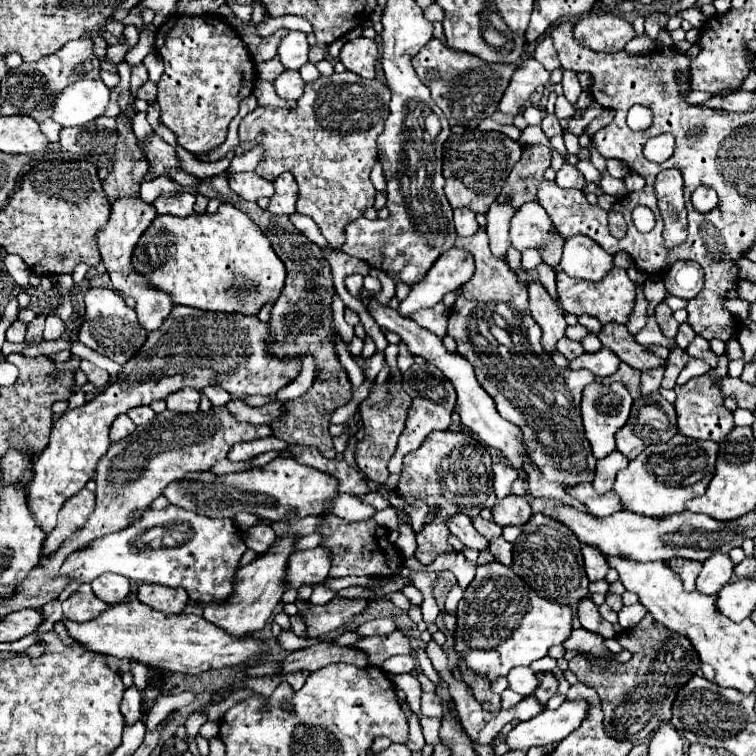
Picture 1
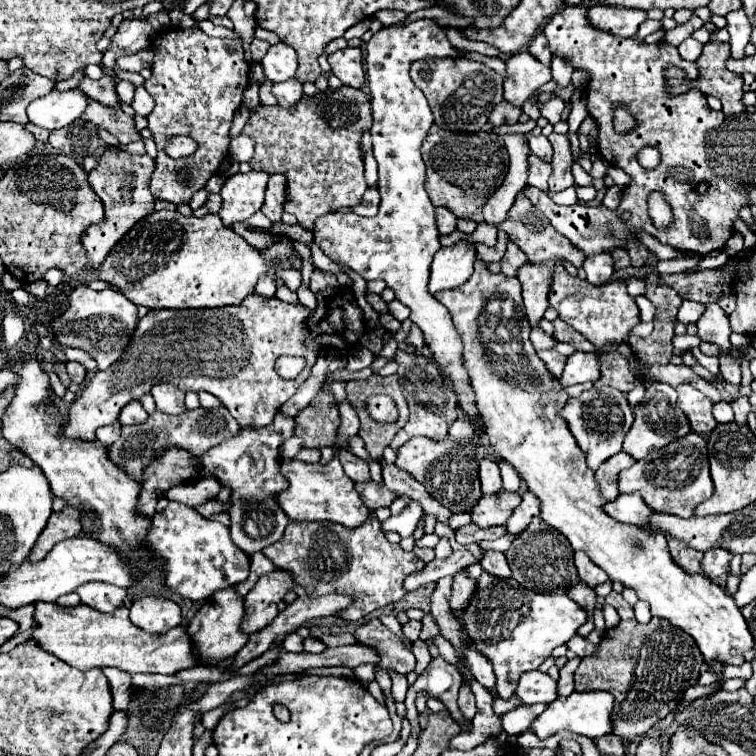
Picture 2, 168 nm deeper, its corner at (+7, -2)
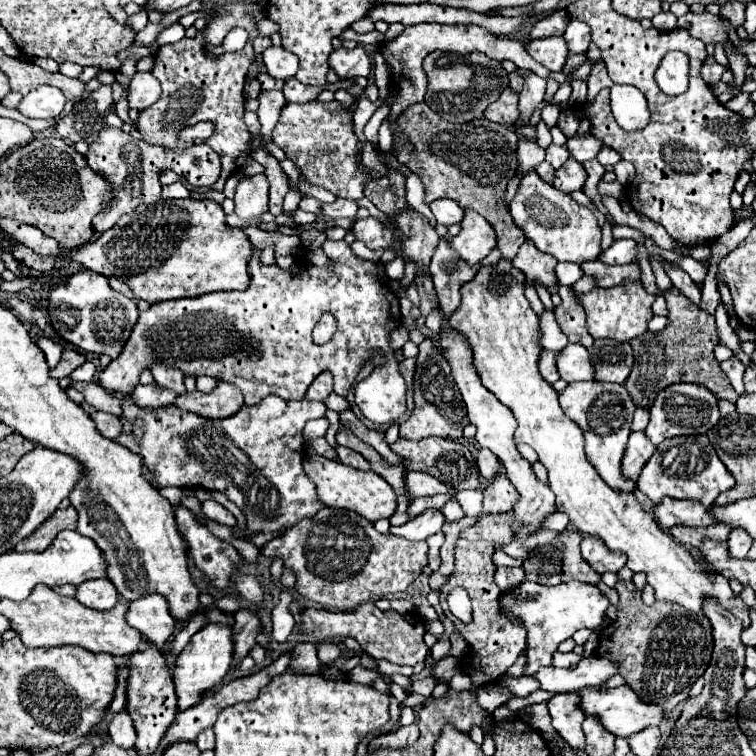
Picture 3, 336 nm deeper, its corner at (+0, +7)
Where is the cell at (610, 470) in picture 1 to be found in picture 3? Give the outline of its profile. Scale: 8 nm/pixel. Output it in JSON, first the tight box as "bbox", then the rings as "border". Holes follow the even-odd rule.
{"bbox":[623,431,657,481],"border":[[[643,431],[631,433],[625,455],[623,455],[623,477],[627,477],[629,481],[635,481],[639,477],[641,467],[645,465],[645,461],[649,461],[655,449],[657,447],[647,439]]]}

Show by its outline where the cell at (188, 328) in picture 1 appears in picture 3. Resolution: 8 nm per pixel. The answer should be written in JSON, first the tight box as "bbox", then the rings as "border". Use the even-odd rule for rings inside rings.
{"bbox":[97,241,401,405],"border":[[[325,241],[323,251],[329,259],[333,259],[335,267],[321,269],[305,265],[305,269],[299,269],[297,275],[289,275],[277,265],[261,265],[259,257],[255,255],[251,259],[251,285],[243,293],[209,293],[203,297],[175,299],[151,305],[139,315],[139,321],[135,323],[133,333],[125,343],[121,355],[99,373],[97,383],[105,391],[127,393],[139,385],[139,375],[143,369],[151,369],[151,365],[165,361],[169,365],[175,363],[175,367],[181,369],[185,375],[209,375],[217,381],[227,381],[239,387],[245,395],[247,405],[255,405],[269,395],[277,395],[281,399],[303,399],[305,389],[321,371],[331,371],[335,375],[335,391],[339,395],[347,395],[361,365],[371,359],[375,349],[383,351],[385,357],[389,353],[393,355],[387,335],[391,329],[397,327],[397,319],[401,325],[399,299],[389,293],[385,283],[379,283],[375,263],[357,259],[347,243]],[[325,311],[331,311],[337,317],[337,331],[335,337],[325,345],[315,345],[311,339],[311,331]]]}

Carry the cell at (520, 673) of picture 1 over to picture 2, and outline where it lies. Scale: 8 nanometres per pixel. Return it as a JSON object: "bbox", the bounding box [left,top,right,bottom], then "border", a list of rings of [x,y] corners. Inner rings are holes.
{"bbox":[516,670,558,704],"border":[[[540,670],[524,672],[520,676],[516,694],[524,704],[536,704],[536,702],[550,704],[552,700],[558,698],[558,682]]]}

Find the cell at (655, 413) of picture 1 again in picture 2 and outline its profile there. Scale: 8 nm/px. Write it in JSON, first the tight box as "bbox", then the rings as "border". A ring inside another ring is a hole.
{"bbox":[622,382,692,460],"border":[[[654,382],[654,384],[648,386],[642,402],[634,410],[634,424],[632,424],[630,432],[624,438],[622,450],[632,454],[632,458],[642,460],[646,454],[650,454],[654,450],[660,450],[662,446],[674,442],[674,440],[678,440],[682,436],[688,436],[690,432],[692,432],[690,422],[688,422],[686,414],[676,404],[676,390],[672,386],[668,386],[668,384]]]}

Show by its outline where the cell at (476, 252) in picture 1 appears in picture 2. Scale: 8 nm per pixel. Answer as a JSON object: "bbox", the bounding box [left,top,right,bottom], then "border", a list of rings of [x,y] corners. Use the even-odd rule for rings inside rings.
{"bbox":[434,258,754,664],"border":[[[478,258],[476,266],[474,266],[474,274],[468,282],[460,284],[458,288],[434,294],[434,296],[438,302],[442,302],[448,308],[448,312],[452,314],[452,322],[462,336],[464,362],[468,366],[468,372],[472,374],[472,388],[476,390],[476,402],[480,406],[480,414],[490,428],[486,432],[490,446],[496,456],[504,458],[508,464],[512,464],[516,468],[516,472],[526,482],[526,486],[542,500],[542,520],[546,524],[550,524],[552,528],[560,530],[568,538],[568,542],[572,544],[574,550],[586,552],[588,558],[592,558],[592,562],[596,562],[596,566],[600,566],[610,576],[610,580],[622,582],[626,588],[636,590],[640,600],[650,602],[652,616],[666,618],[672,622],[672,626],[678,626],[678,628],[686,630],[688,634],[692,634],[692,638],[696,638],[696,644],[700,646],[706,662],[720,658],[720,662],[724,662],[724,664],[742,664],[744,652],[752,648],[754,640],[752,640],[752,634],[746,626],[746,620],[744,620],[740,608],[734,604],[734,598],[724,594],[724,590],[714,580],[704,578],[704,574],[688,574],[688,572],[680,570],[680,566],[676,566],[676,562],[672,560],[672,554],[668,550],[664,534],[644,534],[640,528],[620,524],[604,512],[602,506],[604,506],[604,502],[608,504],[608,500],[602,496],[600,486],[596,486],[598,482],[594,478],[594,472],[588,470],[588,466],[586,466],[584,452],[580,450],[580,446],[572,438],[566,422],[558,416],[558,410],[568,400],[568,394],[564,392],[560,382],[548,374],[544,362],[538,358],[532,342],[528,340],[530,324],[528,324],[524,308],[522,308],[520,282],[516,278],[506,278],[504,274],[488,272],[486,262]],[[492,296],[510,298],[514,302],[512,306],[516,306],[516,314],[520,314],[520,338],[510,340],[510,342],[516,342],[518,346],[512,348],[508,342],[508,346],[502,346],[500,354],[494,352],[494,348],[490,350],[488,344],[482,340],[480,324],[478,324],[478,318],[480,318],[488,298],[492,298]]]}

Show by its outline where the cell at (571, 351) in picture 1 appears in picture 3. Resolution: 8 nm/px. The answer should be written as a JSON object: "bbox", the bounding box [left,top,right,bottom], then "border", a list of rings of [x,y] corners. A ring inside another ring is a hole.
{"bbox":[539,351,559,383],"border":[[[543,351],[541,357],[539,357],[539,371],[541,375],[549,381],[549,383],[555,383],[559,379],[559,373],[557,373],[557,365],[555,365],[555,357],[559,353],[551,353],[551,351]]]}

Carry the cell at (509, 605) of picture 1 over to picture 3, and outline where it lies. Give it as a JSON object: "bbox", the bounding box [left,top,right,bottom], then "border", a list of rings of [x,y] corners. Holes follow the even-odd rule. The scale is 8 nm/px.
{"bbox":[501,581,609,675],"border":[[[521,581],[515,589],[501,593],[501,613],[511,619],[523,623],[527,629],[527,653],[525,653],[525,675],[535,675],[539,667],[551,665],[551,657],[557,651],[557,645],[569,639],[579,629],[595,629],[601,627],[609,601],[601,595],[601,591],[593,585],[583,585],[579,581],[561,583],[557,587],[545,587],[531,581]]]}

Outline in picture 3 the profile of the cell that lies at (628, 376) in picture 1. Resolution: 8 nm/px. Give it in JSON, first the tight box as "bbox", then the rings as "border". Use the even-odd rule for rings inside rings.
{"bbox":[589,339,633,383],"border":[[[597,339],[589,353],[595,365],[595,381],[623,383],[629,377],[633,355],[627,341],[619,343],[615,339]]]}

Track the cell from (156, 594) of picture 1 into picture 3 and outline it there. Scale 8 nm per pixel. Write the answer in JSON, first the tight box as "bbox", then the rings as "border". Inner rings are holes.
{"bbox":[125,595,175,649],"border":[[[147,595],[131,601],[125,619],[159,649],[175,631],[175,617],[171,617],[167,599],[161,595]]]}

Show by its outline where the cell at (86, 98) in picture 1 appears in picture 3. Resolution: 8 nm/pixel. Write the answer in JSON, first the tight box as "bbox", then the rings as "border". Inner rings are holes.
{"bbox":[19,87,65,119],"border":[[[37,87],[33,91],[29,91],[21,103],[19,103],[19,111],[25,117],[33,117],[33,119],[53,119],[59,117],[61,111],[65,109],[65,95],[61,89],[57,87]]]}

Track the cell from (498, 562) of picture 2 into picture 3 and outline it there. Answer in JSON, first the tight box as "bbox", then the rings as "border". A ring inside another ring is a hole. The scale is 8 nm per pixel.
{"bbox":[495,567,525,591],"border":[[[497,567],[495,571],[495,583],[499,585],[501,591],[519,585],[523,579],[525,579],[525,573],[521,567]]]}

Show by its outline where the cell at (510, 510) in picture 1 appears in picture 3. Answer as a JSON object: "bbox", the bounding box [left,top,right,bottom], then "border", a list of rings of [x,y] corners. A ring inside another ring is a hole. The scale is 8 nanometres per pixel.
{"bbox":[483,475,519,513],"border":[[[497,475],[485,489],[483,489],[483,513],[507,513],[519,501],[519,493],[505,475]]]}

